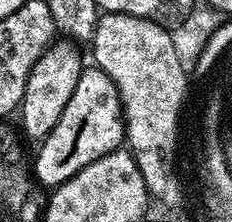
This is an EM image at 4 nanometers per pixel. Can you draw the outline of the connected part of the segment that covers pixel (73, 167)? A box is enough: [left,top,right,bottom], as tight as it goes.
[33,67,125,188]

